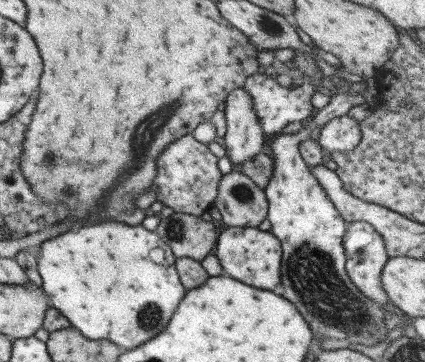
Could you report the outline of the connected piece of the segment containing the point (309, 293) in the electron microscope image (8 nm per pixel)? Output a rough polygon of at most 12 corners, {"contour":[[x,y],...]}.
{"contour":[[333,94],[269,143],[266,219],[283,298],[313,338],[383,343],[385,313],[345,272],[347,224],[299,144],[363,104]]}

